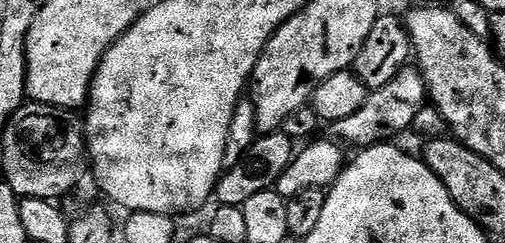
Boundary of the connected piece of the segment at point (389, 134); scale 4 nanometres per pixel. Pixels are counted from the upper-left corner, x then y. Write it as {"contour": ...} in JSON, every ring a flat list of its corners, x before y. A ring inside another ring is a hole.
{"contour":[[405,69,398,72,394,81,386,81,386,85,382,85,382,89,368,92,362,109,358,109,358,113,352,114,351,117,331,124,327,128,327,138,345,148,363,149,395,140,395,135,402,134,404,130,407,132,412,126,417,111,420,110,426,99,424,84,420,82,419,74,415,70,411,70]]}

